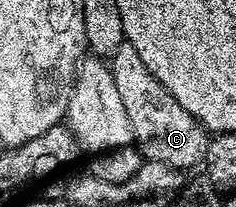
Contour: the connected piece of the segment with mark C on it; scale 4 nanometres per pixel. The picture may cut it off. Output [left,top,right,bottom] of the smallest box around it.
[110,43,209,170]

